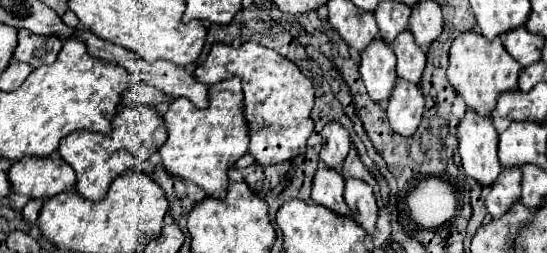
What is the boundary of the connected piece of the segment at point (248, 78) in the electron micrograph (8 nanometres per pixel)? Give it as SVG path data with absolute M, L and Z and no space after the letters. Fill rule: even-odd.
M213 43L205 63L201 63L193 75L201 83L219 83L241 75L245 95L243 115L251 129L249 153L259 165L281 163L305 151L305 143L313 133L313 121L309 117L313 109L313 85L293 61L259 43L243 43L239 47Z

